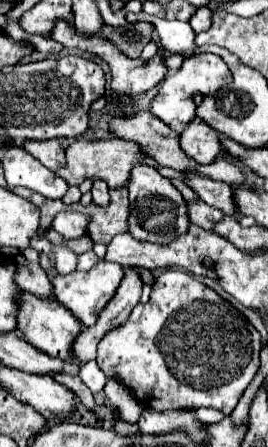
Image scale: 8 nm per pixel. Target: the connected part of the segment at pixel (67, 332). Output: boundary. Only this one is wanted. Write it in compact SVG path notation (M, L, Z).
M21 292L21 314L17 314L17 332L21 332L21 336L37 350L49 354L51 358L71 360L71 344L81 330L81 322L55 300L43 300L29 292Z

